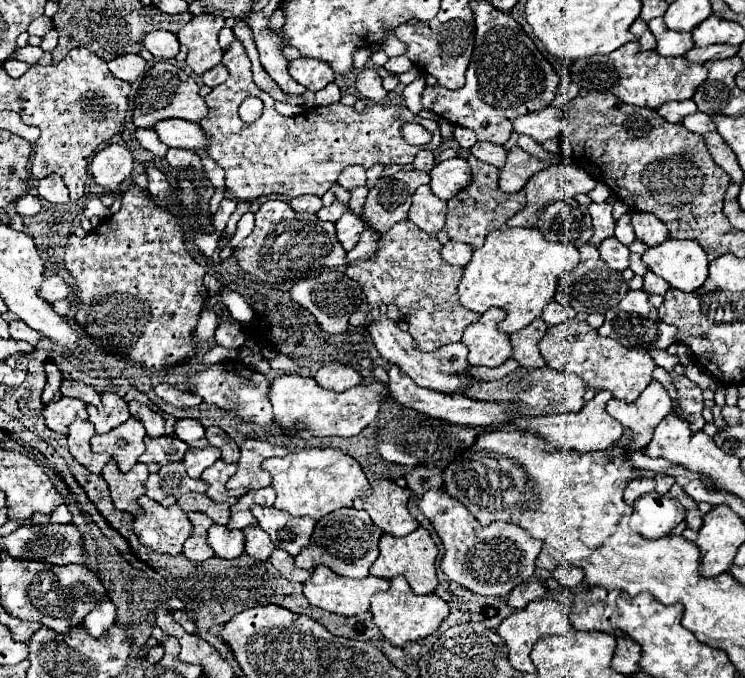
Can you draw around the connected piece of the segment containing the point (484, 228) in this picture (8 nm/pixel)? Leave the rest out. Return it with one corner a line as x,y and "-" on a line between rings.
469,157
469,165
471,165
473,179
471,179
469,187
465,187
459,193
459,197
453,197
447,203
449,209
447,209
445,231
453,241
461,241
461,243
473,245
473,249
479,249
491,231
505,227
505,221
525,207
525,191
507,195
497,187
497,179
499,179
497,167
483,163
475,157

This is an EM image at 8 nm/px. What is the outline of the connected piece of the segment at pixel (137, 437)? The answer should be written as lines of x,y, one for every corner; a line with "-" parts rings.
129,419
117,429
105,433
105,435
95,435
91,439
91,449
95,453
109,453
119,469
127,473
139,459
139,455
145,453
145,429
139,421

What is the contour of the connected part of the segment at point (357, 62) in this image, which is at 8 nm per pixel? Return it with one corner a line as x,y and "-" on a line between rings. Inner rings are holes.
361,47
361,49
357,49
357,51
353,53
353,67
355,67
355,69
363,69
365,63
367,63
367,59
370,57
371,50
369,47

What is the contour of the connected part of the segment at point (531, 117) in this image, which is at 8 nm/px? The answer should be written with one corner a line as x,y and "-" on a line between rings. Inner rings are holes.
549,105
549,107
541,109
541,111
519,115
515,119
515,123
513,123
513,129
517,133
533,137
537,143
543,143
547,139
553,139
553,137
561,135
563,121
565,121
563,111

